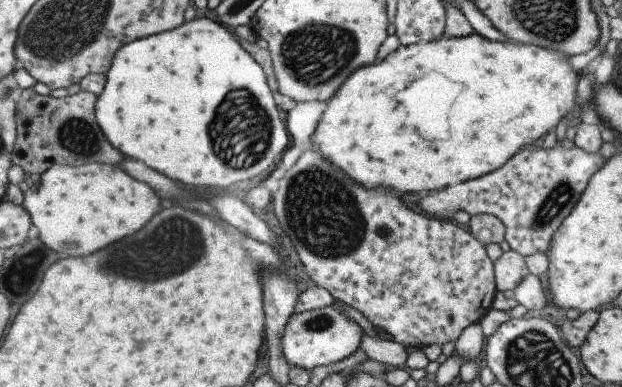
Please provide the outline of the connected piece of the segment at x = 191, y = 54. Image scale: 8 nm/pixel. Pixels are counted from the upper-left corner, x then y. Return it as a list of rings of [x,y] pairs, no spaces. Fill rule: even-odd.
[[[195,18],[176,30],[131,42],[119,50],[107,74],[107,87],[99,96],[97,119],[108,140],[128,158],[144,161],[175,181],[202,188],[230,188],[236,182],[250,185],[256,176],[272,172],[294,144],[266,74],[232,29],[217,20]]]

